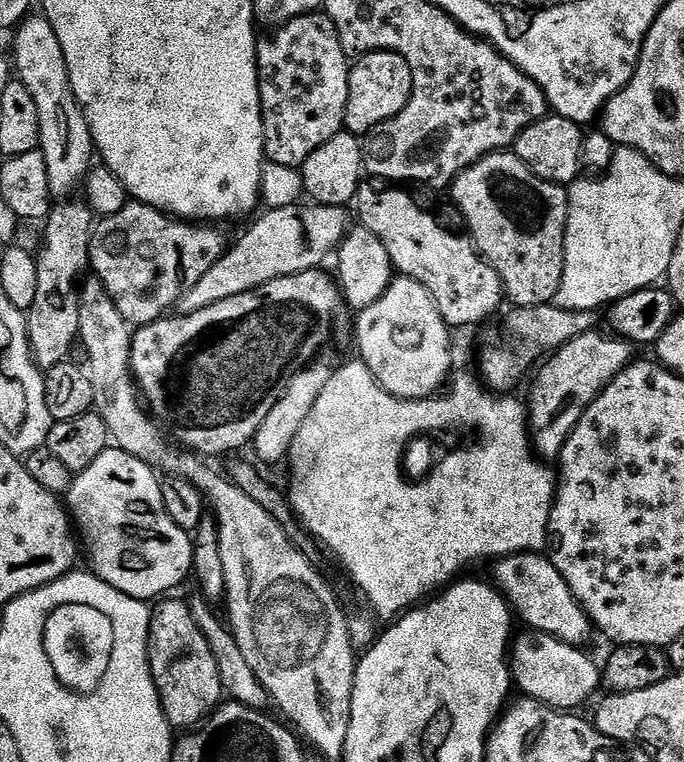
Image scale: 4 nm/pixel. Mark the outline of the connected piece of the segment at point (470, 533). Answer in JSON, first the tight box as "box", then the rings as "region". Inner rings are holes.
{"box":[290,358,554,618],"region":[[[353,358],[349,364],[333,371],[330,382],[326,382],[322,394],[318,394],[314,408],[296,435],[298,452],[300,448],[301,454],[312,461],[308,464],[307,458],[300,456],[292,468],[296,477],[292,480],[290,503],[295,519],[301,520],[305,530],[344,567],[345,574],[368,599],[369,606],[391,618],[399,617],[417,602],[431,597],[457,575],[459,568],[475,560],[495,562],[506,556],[536,554],[548,542],[554,472],[534,455],[525,401],[515,400],[512,394],[493,394],[473,373],[473,377],[468,372],[455,376],[451,377],[447,389],[448,400],[439,395],[427,400],[400,400],[378,386],[363,360]],[[457,424],[476,424],[476,428],[484,432],[484,444],[480,444],[476,452],[452,456],[428,484],[404,488],[404,484],[396,480],[396,468],[392,468],[392,456],[400,452],[400,444],[404,444],[412,432],[420,432],[420,428]]]}

